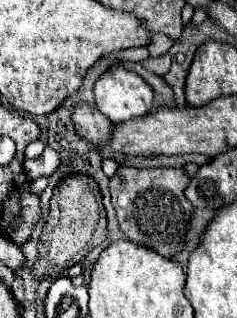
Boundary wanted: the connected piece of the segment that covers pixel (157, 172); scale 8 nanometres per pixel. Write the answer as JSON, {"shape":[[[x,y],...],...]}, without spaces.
{"shape":[[[119,167],[109,181],[109,191],[123,235],[137,245],[157,251],[161,257],[173,259],[185,247],[185,235],[193,217],[193,205],[183,195],[187,183],[189,177],[183,169]]]}

